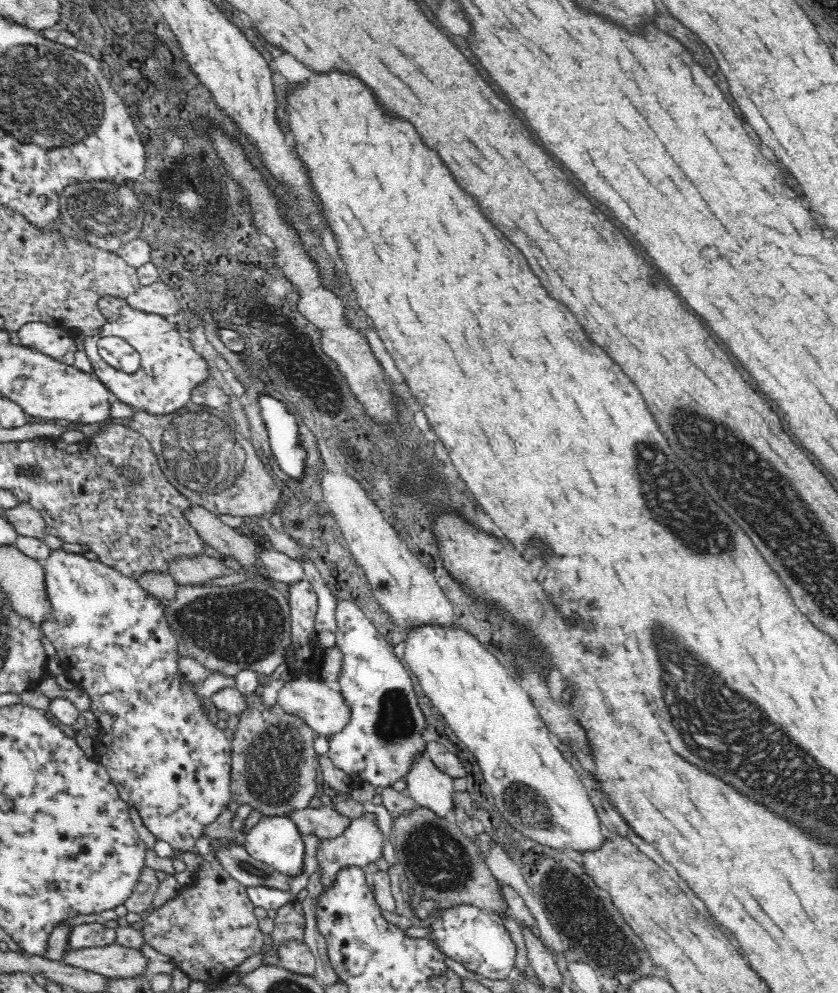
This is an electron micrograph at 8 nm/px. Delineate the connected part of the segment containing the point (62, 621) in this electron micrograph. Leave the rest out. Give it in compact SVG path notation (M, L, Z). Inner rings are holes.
M62 547L54 549L48 558L42 563L46 585L46 594L50 599L51 616L40 624L42 634L53 644L57 657L66 676L78 688L82 689L91 700L91 710L100 721L99 734L95 738L96 748L94 754L110 776L111 782L116 786L121 800L126 801L128 806L138 810L142 822L156 840L165 840L172 849L180 849L183 852L196 852L196 840L204 836L205 828L213 823L220 813L228 808L231 801L231 742L226 739L225 732L209 720L209 716L202 710L200 700L193 691L193 686L186 680L178 669L178 638L174 630L169 626L164 616L164 603L158 597L146 592L137 580L124 576L121 572L102 563L101 559L89 560L83 553L66 552Z

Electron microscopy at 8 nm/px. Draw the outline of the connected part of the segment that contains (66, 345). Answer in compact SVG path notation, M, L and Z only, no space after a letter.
M43 322L23 324L17 333L20 344L32 347L60 362L70 352L73 344L73 340L60 326L53 327Z

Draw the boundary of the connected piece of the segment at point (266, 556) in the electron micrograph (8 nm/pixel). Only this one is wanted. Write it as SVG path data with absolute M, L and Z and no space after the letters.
M261 546L258 550L258 557L262 560L260 566L266 569L268 576L277 581L291 585L304 578L304 569L300 561L290 558L285 553Z

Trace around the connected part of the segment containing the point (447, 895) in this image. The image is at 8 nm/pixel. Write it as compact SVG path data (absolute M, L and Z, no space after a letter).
M420 805L393 820L394 847L397 870L403 873L411 889L421 900L434 900L436 908L427 916L432 921L442 910L458 904L472 905L492 915L509 915L508 905L502 897L499 880L486 865L479 846L462 831L455 814L440 817Z

